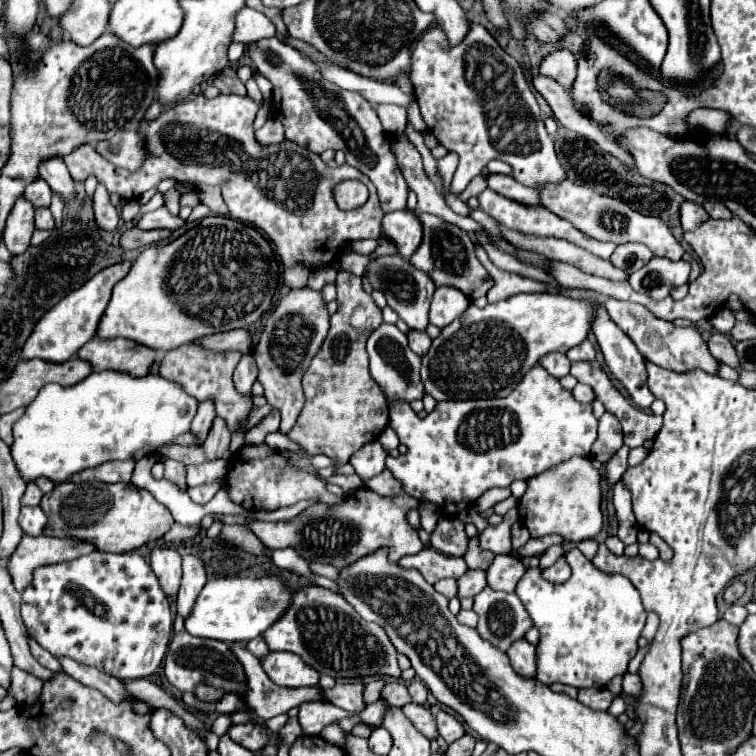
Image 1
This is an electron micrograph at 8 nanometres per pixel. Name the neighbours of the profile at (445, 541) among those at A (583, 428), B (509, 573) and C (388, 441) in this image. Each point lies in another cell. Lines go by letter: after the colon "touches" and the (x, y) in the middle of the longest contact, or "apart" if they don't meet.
A: touches (448, 515)
B: apart
C: apart

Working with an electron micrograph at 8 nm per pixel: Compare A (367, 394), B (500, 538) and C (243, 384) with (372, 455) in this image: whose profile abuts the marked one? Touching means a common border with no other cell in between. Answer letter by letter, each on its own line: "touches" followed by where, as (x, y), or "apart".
A: touches (360, 448)
B: apart
C: apart

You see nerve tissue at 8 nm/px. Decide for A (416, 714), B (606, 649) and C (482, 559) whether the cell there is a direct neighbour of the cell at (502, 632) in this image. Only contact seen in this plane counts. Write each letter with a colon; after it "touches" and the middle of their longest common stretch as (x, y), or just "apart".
A: apart
B: touches (524, 607)
C: apart

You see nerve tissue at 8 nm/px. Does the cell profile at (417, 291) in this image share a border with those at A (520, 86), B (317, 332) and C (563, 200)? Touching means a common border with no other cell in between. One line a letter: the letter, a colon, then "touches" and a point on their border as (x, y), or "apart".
A: apart
B: apart
C: apart

